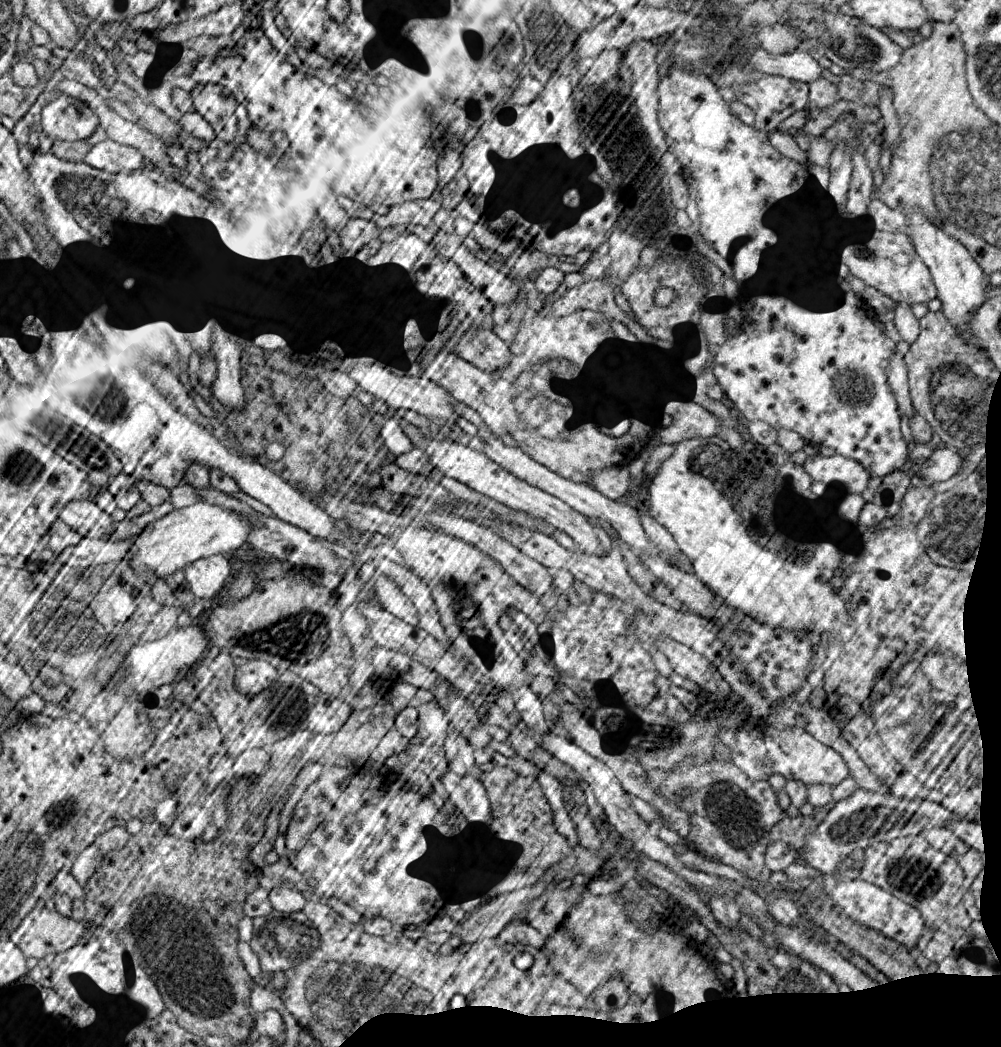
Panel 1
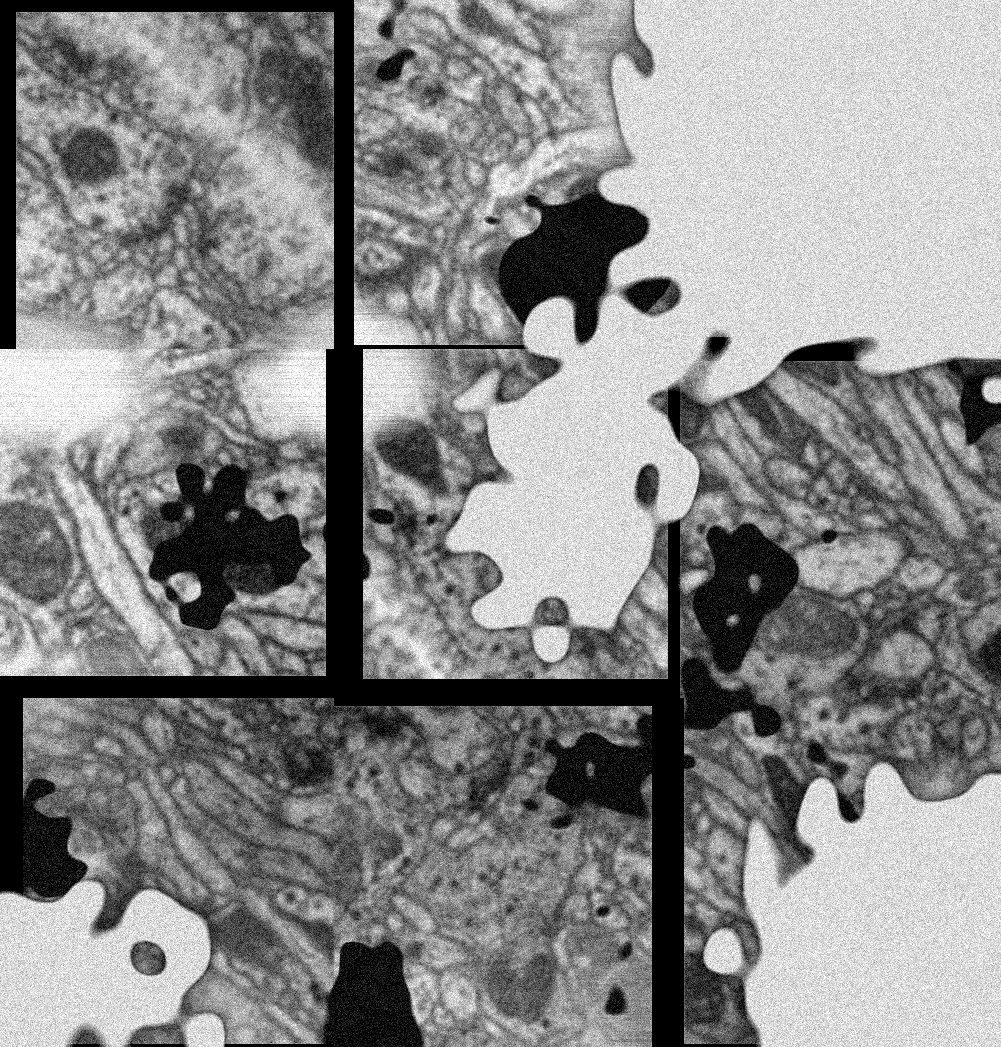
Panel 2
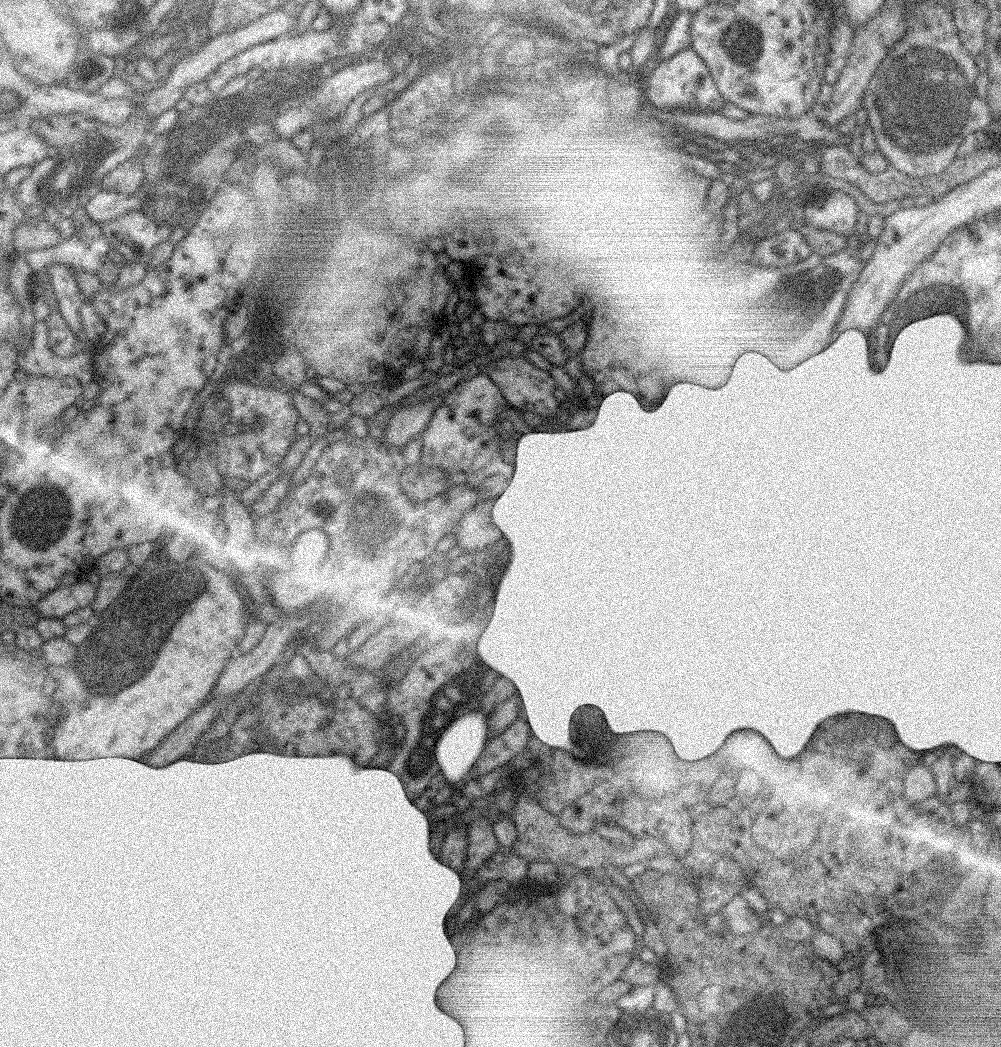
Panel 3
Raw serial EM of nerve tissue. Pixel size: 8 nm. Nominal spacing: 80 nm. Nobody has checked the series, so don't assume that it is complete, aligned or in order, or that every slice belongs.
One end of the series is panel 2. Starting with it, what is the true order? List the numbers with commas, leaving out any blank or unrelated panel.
2, 3, 1

